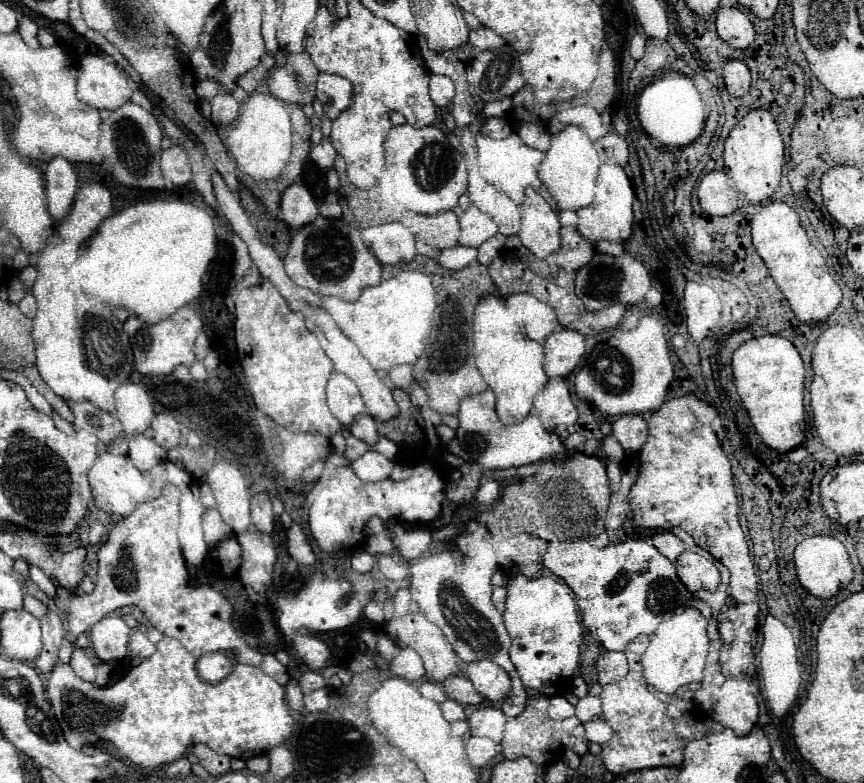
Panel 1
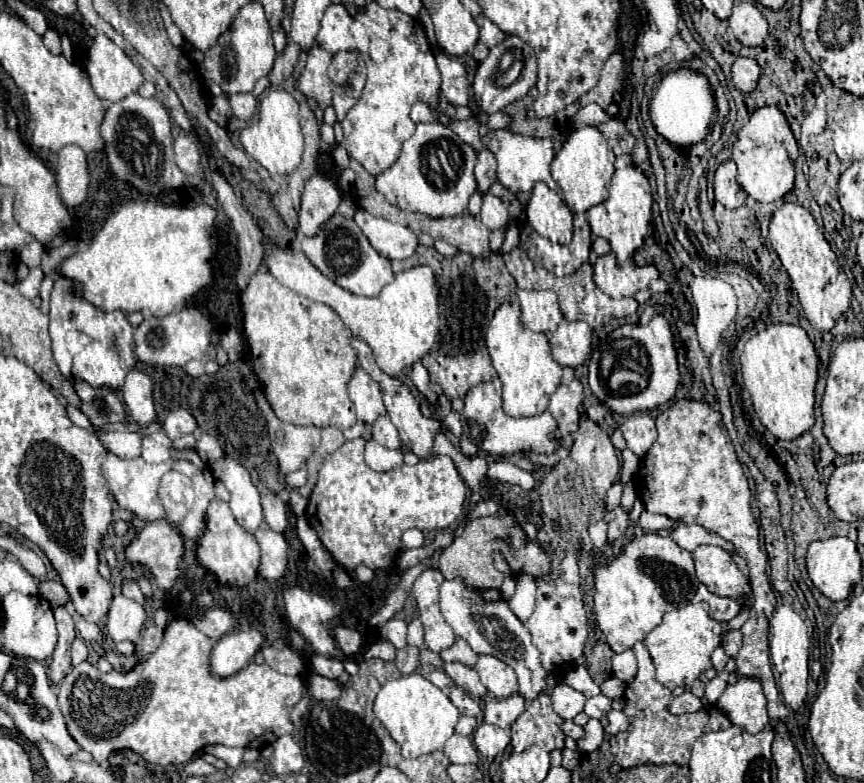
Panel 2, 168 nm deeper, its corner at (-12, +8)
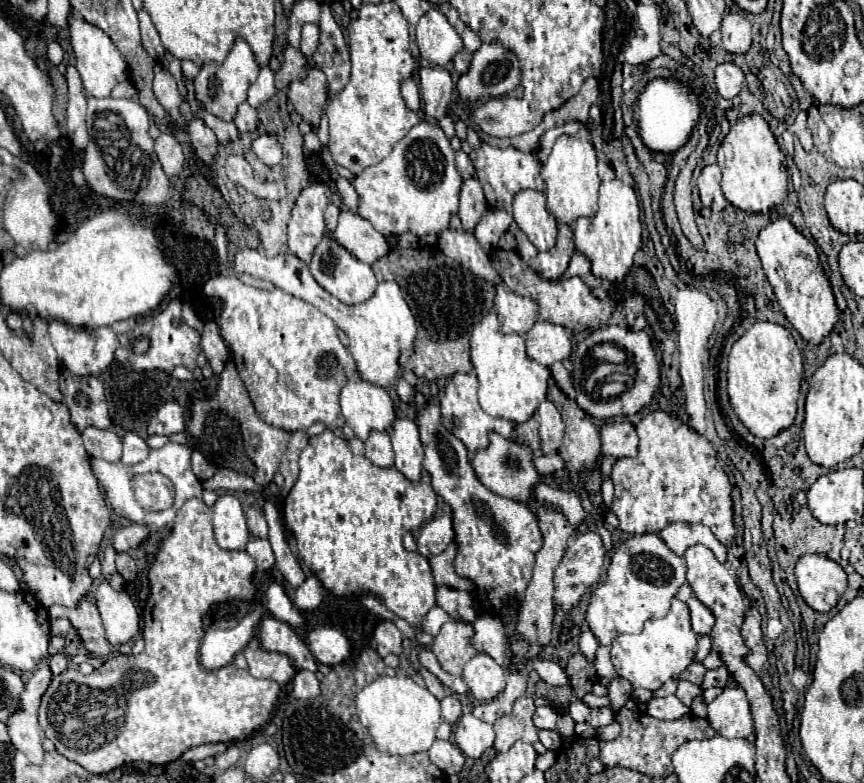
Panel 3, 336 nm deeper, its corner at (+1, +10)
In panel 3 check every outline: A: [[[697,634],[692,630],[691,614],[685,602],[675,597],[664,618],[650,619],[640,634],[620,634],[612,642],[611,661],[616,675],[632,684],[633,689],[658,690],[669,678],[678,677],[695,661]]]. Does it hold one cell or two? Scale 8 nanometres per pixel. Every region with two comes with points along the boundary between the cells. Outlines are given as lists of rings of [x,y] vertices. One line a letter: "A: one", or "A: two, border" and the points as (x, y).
A: one

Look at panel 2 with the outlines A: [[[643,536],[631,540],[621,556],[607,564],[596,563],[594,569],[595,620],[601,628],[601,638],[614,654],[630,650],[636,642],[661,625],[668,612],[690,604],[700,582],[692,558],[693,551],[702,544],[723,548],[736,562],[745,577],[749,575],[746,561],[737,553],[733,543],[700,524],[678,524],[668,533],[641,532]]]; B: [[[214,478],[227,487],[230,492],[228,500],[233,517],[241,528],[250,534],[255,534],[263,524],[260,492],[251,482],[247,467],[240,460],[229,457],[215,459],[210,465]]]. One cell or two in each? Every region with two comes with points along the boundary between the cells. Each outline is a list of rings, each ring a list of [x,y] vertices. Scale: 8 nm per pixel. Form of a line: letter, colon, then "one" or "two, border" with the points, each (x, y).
A: two, border (668, 533), (680, 547), (691, 553)
B: one

